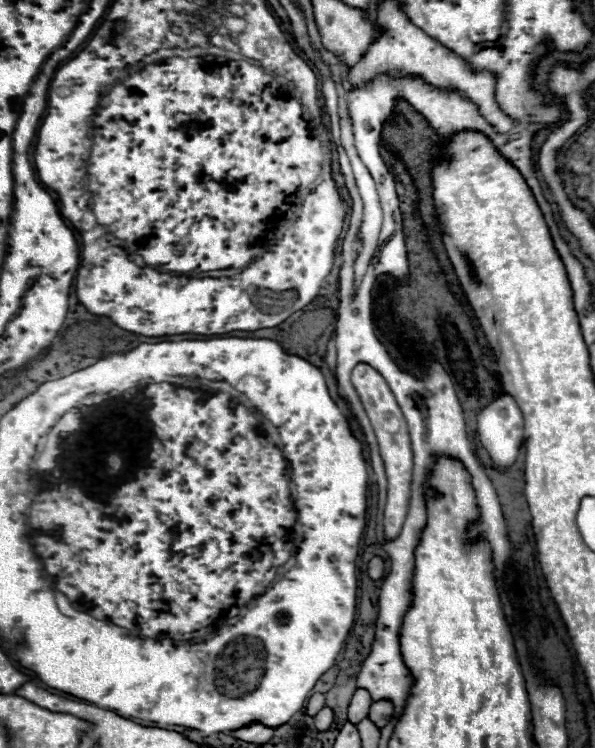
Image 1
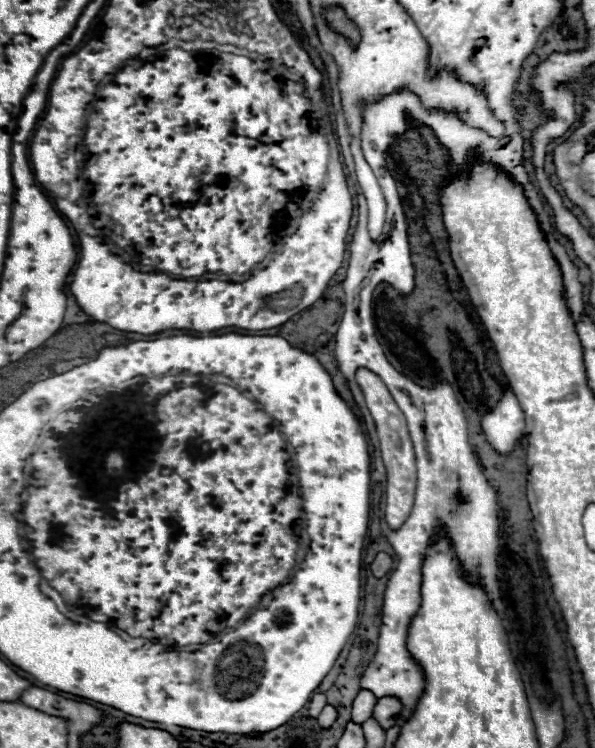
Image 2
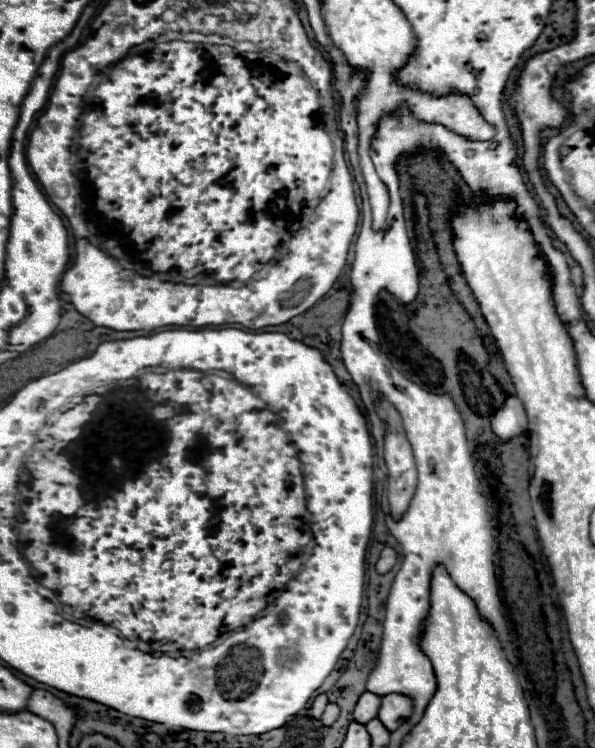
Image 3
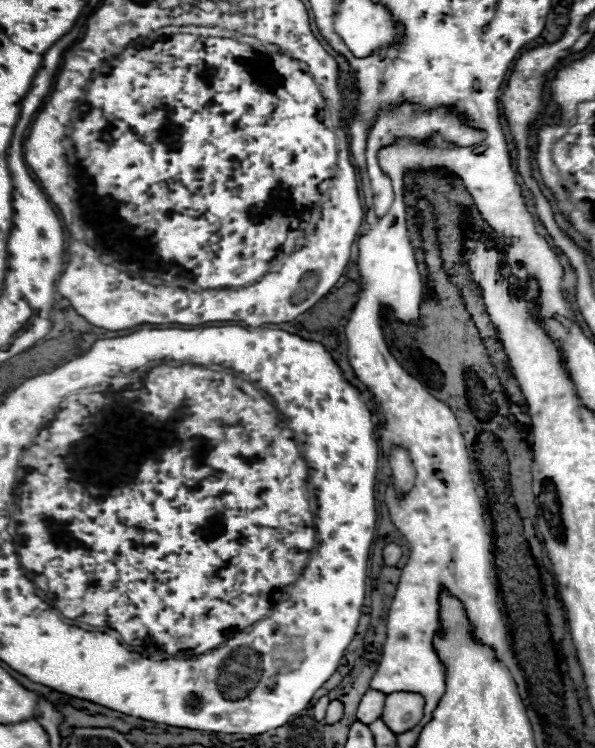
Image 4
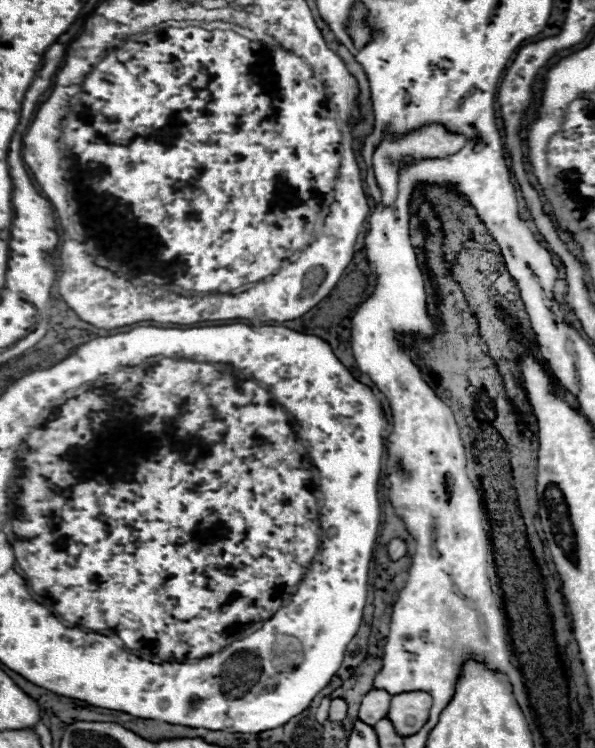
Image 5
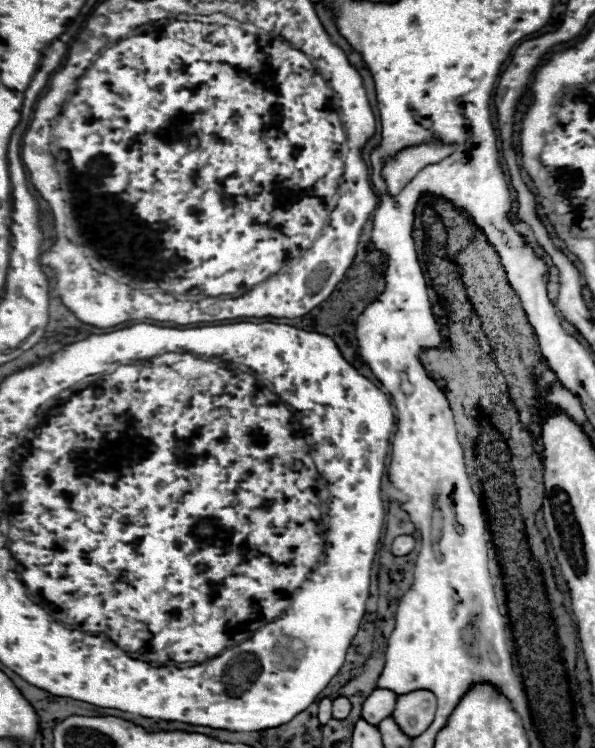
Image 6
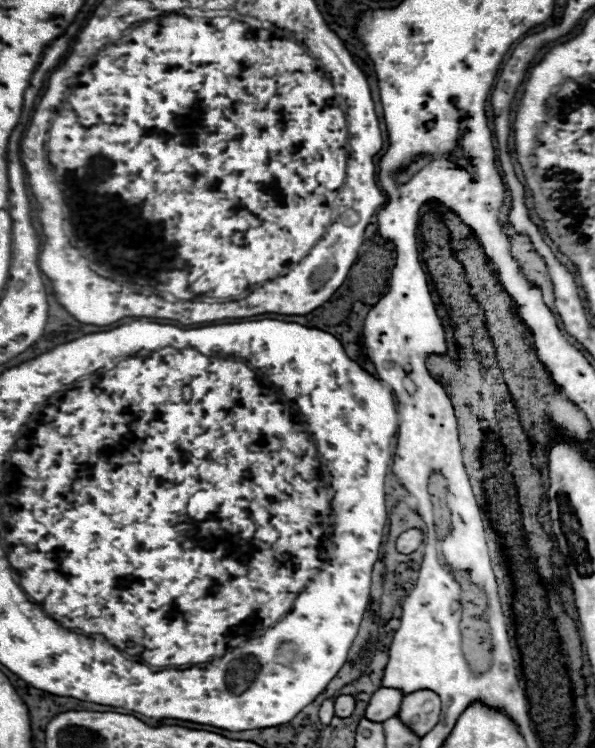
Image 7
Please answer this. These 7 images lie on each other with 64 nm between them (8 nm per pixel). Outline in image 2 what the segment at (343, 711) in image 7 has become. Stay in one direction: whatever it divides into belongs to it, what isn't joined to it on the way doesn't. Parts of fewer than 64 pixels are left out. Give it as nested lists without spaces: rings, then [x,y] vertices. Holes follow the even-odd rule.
[[[328,704],[328,706],[320,712],[320,716],[318,716],[318,724],[320,724],[322,728],[328,728],[328,726],[332,726],[332,724],[336,722],[336,716],[338,716],[336,708]]]

